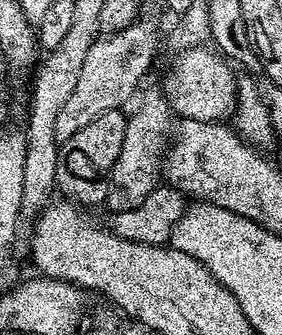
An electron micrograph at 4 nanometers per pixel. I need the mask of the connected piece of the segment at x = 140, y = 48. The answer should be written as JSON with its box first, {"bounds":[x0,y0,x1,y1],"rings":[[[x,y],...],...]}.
{"bounds":[55,23,157,142],"rings":[[[134,23],[123,27],[121,31],[98,36],[91,51],[87,51],[87,60],[83,63],[75,91],[67,98],[67,103],[59,110],[55,123],[58,142],[71,139],[75,131],[83,131],[91,119],[99,119],[103,111],[121,109],[129,100],[134,100],[133,92],[141,85],[141,80],[153,63],[157,53],[157,33],[149,25]]]}

